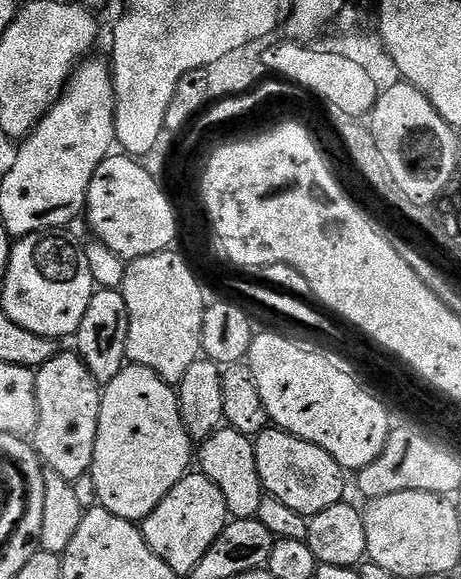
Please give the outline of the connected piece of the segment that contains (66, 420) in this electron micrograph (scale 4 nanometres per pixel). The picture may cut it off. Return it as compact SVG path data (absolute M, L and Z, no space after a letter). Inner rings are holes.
M73 351L64 353L36 370L39 423L31 440L48 472L58 473L63 479L74 482L86 476L93 467L102 390L91 371L87 371L82 357Z

